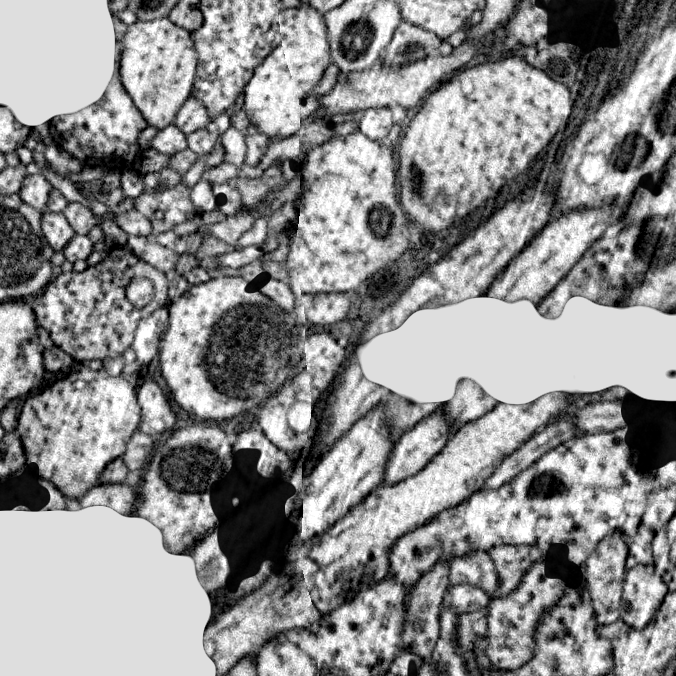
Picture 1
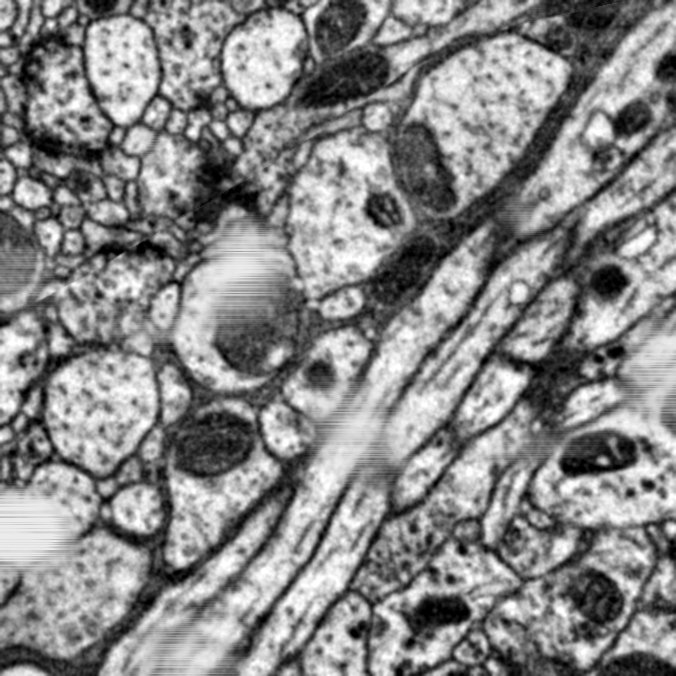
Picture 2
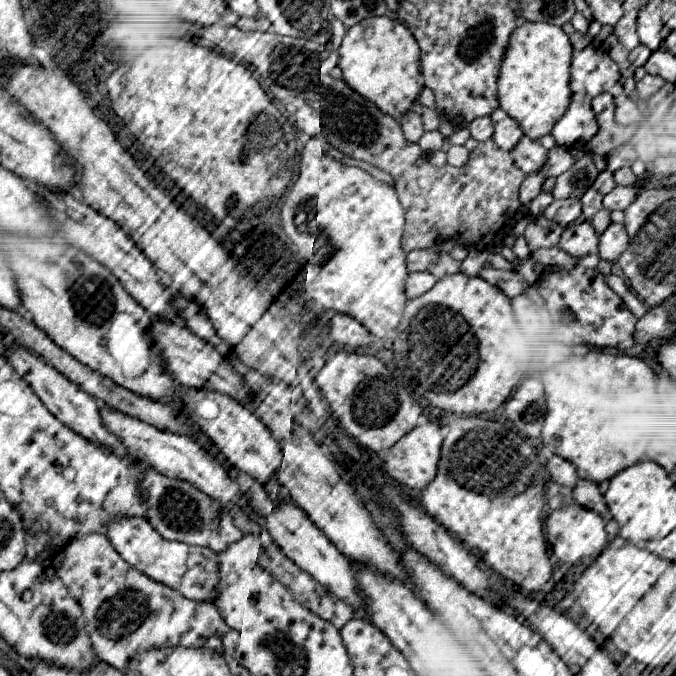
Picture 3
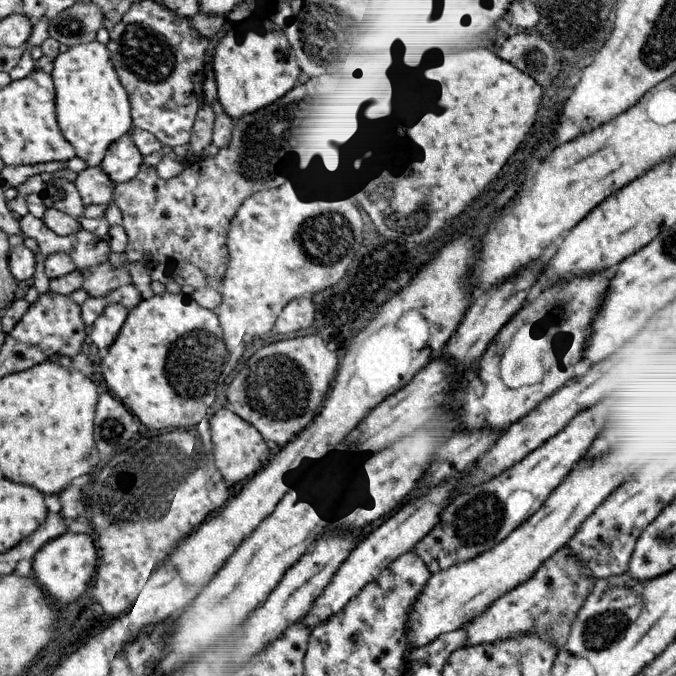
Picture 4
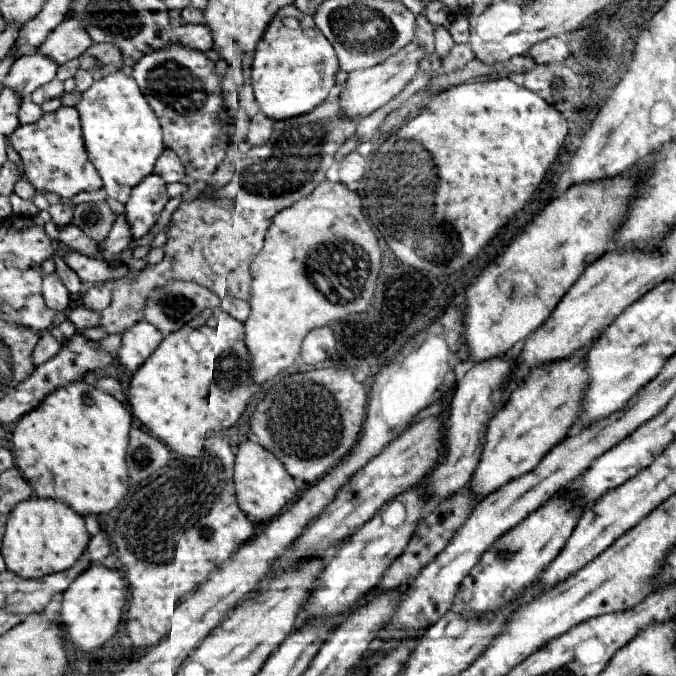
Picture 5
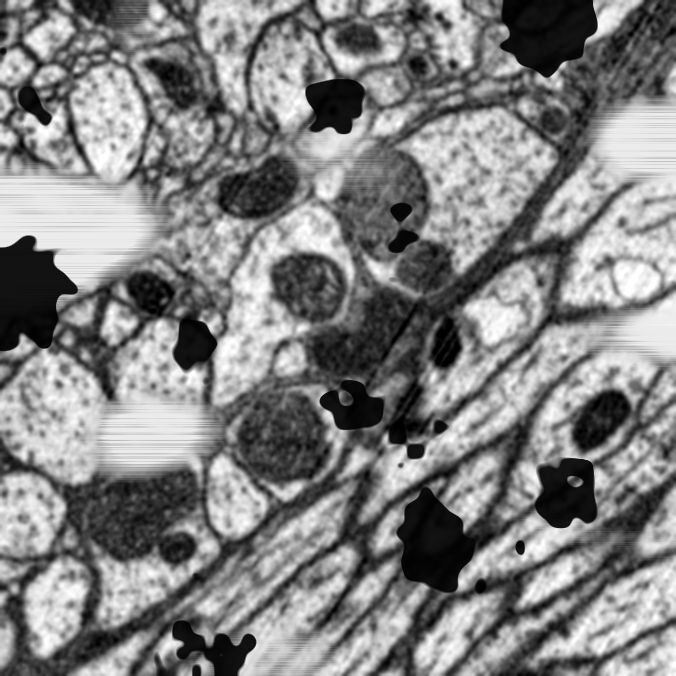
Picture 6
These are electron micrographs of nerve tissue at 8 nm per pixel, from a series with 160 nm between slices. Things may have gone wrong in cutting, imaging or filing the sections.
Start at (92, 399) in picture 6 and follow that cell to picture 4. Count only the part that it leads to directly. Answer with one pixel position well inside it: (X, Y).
(38, 424)

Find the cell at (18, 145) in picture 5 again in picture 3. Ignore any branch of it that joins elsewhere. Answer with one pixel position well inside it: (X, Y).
(592, 71)

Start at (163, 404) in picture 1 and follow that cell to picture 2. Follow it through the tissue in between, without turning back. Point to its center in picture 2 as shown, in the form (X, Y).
(174, 391)

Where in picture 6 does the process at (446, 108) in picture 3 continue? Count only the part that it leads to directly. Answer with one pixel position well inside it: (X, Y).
(172, 86)

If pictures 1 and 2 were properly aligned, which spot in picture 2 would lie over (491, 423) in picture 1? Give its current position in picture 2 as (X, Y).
(526, 401)

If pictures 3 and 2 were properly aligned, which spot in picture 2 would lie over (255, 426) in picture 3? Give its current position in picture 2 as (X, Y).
(446, 419)

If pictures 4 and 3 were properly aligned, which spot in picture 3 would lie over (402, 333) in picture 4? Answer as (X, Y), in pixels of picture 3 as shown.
(254, 318)

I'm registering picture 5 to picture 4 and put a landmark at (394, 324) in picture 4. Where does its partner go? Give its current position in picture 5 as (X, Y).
(424, 358)

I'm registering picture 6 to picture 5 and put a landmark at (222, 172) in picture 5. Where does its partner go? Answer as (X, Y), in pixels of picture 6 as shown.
(219, 163)

